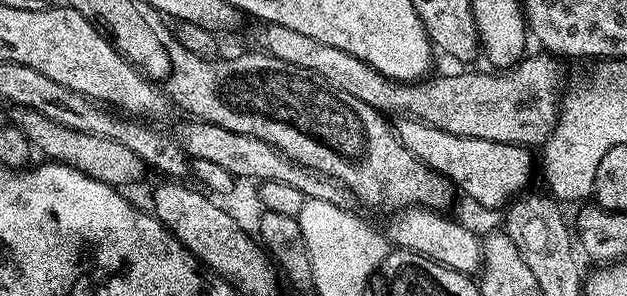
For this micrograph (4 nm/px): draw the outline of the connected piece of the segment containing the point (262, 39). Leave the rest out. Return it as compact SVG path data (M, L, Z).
M262 23L254 30L253 40L257 43L254 45L266 56L274 56L291 66L311 70L337 91L351 94L359 98L359 102L367 102L367 106L383 114L398 112L398 117L421 120L439 130L467 138L541 146L552 134L561 111L562 61L549 54L526 55L520 63L500 74L489 70L457 72L454 76L437 76L434 80L426 79L424 82L402 82L389 80L353 54L347 54L347 50L320 44L315 42L315 38L307 38L307 34L287 30L287 26Z

